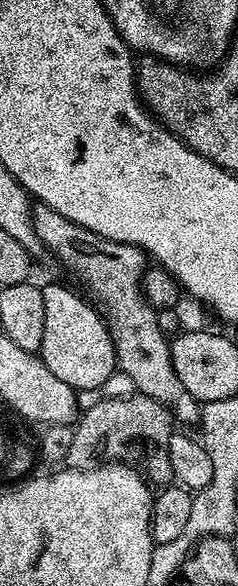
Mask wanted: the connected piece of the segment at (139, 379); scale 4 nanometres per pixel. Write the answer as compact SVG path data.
M36 204L33 209L35 230L44 250L52 253L73 276L87 288L86 296L101 310L109 334L115 344L117 369L133 379L136 390L149 399L157 399L171 411L172 418L183 425L200 424L201 405L181 387L177 371L173 371L171 341L161 331L159 314L146 299L142 289L145 270L143 250L120 241L110 241L85 227L57 215L48 205Z

